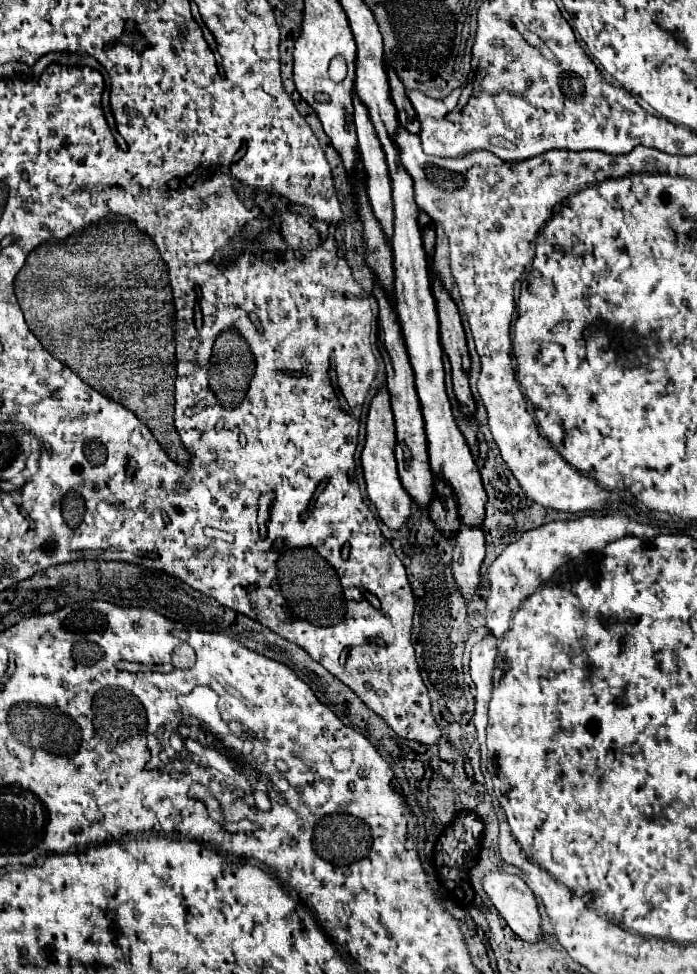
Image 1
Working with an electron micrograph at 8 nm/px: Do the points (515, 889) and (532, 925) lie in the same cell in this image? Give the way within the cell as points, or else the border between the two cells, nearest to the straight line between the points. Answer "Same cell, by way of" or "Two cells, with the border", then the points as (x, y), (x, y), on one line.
Same cell, by way of (518, 907)

